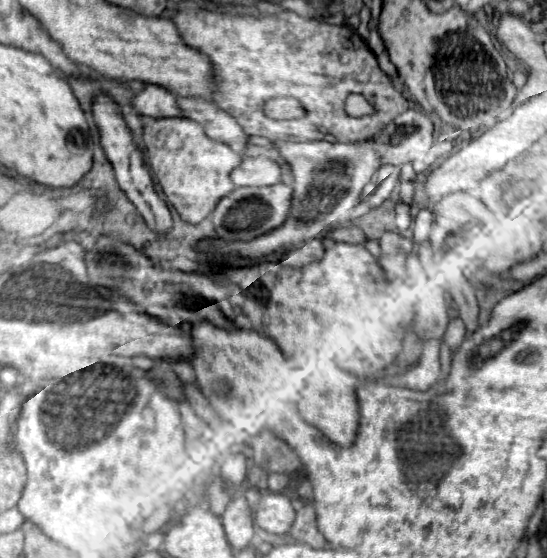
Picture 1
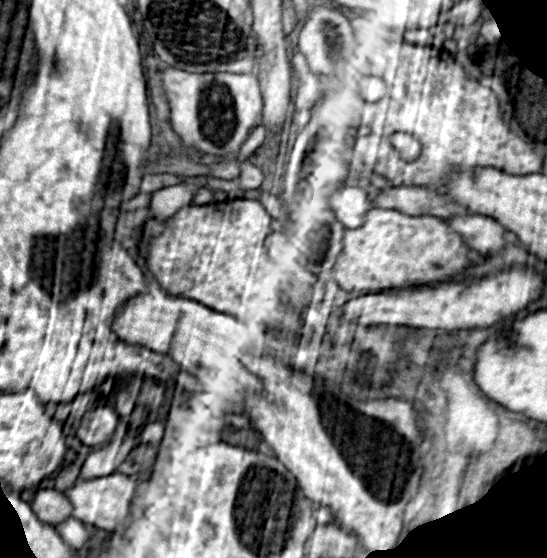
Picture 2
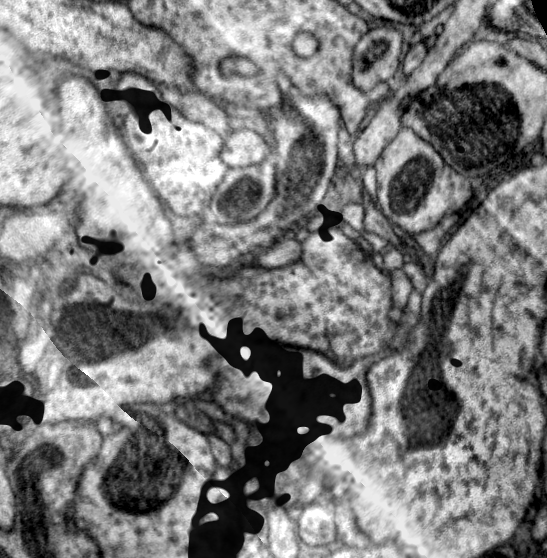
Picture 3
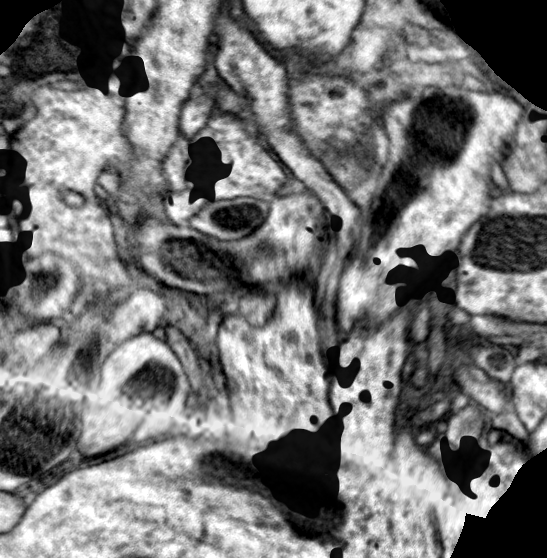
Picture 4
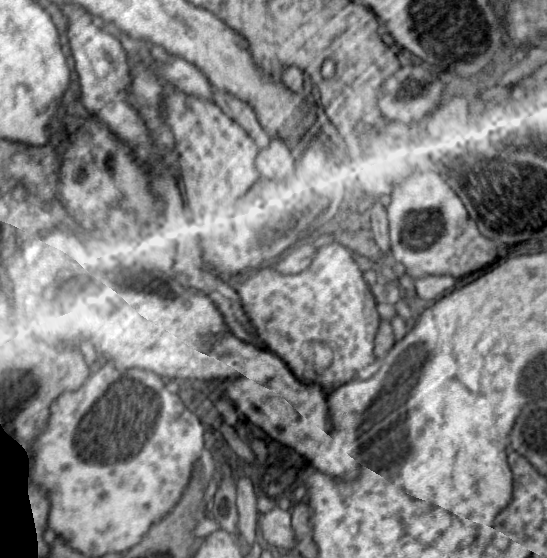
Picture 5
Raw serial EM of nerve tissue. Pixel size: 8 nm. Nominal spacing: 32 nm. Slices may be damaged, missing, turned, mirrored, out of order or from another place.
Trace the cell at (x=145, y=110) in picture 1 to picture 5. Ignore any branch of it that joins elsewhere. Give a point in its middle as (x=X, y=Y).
(x=186, y=76)

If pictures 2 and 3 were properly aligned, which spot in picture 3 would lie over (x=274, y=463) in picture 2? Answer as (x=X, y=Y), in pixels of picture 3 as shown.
(x=150, y=409)

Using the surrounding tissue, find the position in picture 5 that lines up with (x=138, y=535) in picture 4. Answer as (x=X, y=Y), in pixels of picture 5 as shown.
(x=510, y=347)

